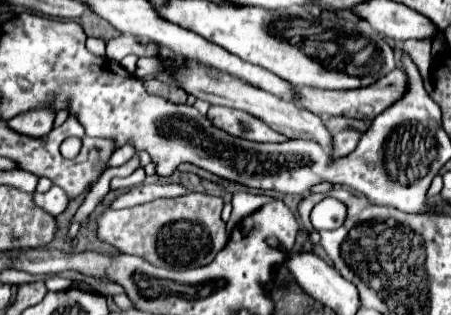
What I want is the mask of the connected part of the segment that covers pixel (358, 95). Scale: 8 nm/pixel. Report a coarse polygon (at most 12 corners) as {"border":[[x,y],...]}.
{"border":[[402,69],[366,89],[298,87],[316,115],[374,119],[406,87]]}

